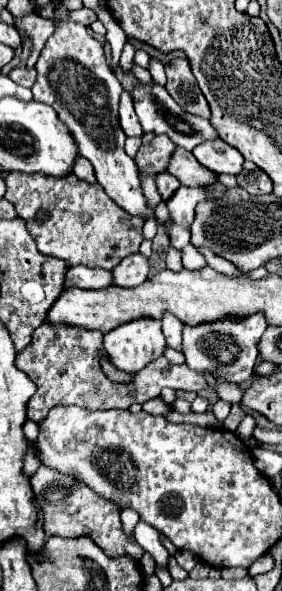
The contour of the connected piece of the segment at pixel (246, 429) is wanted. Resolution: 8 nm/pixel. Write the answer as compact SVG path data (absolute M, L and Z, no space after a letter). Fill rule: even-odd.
M247 414L247 416L241 420L241 424L239 424L239 428L237 428L237 434L241 436L241 440L245 440L253 436L253 430L255 430L255 420L253 420L253 416Z

